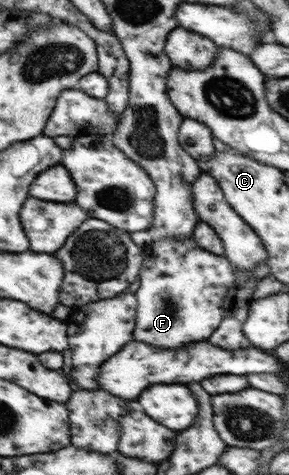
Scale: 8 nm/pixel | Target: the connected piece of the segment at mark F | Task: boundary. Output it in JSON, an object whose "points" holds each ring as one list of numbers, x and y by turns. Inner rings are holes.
{"points":[[192,237,188,239,158,239,144,247,144,259,139,271,140,287,135,292,137,299,133,339,156,345,162,349,180,349,188,343,208,339,220,325,225,314,224,297,234,281,234,266,228,258,214,255,202,249]]}

